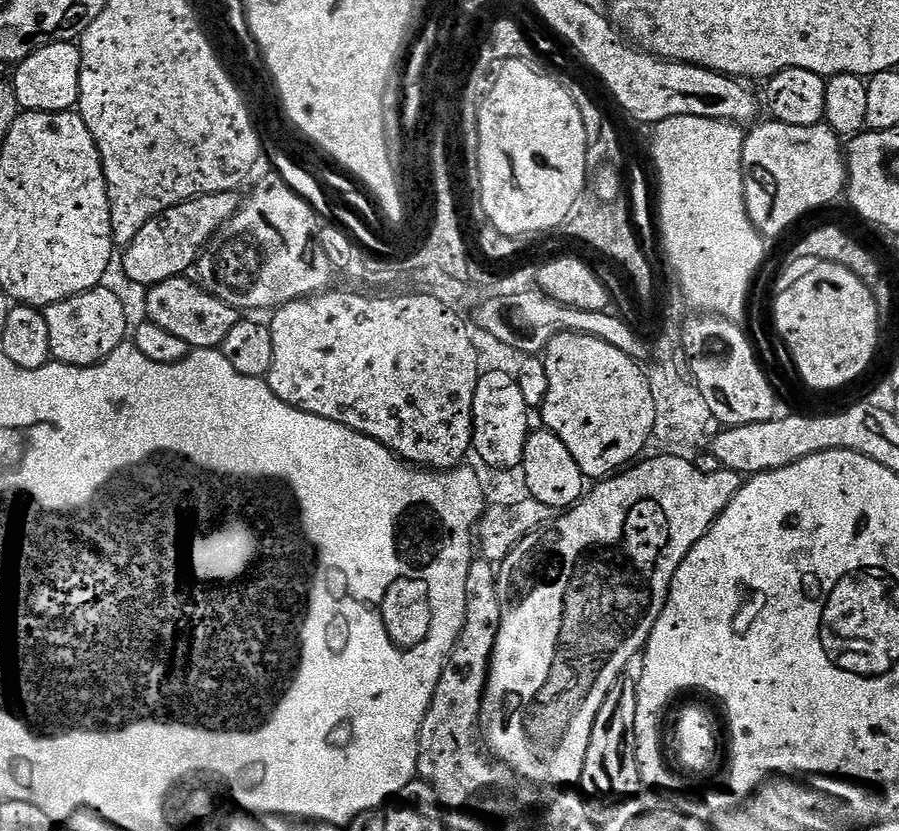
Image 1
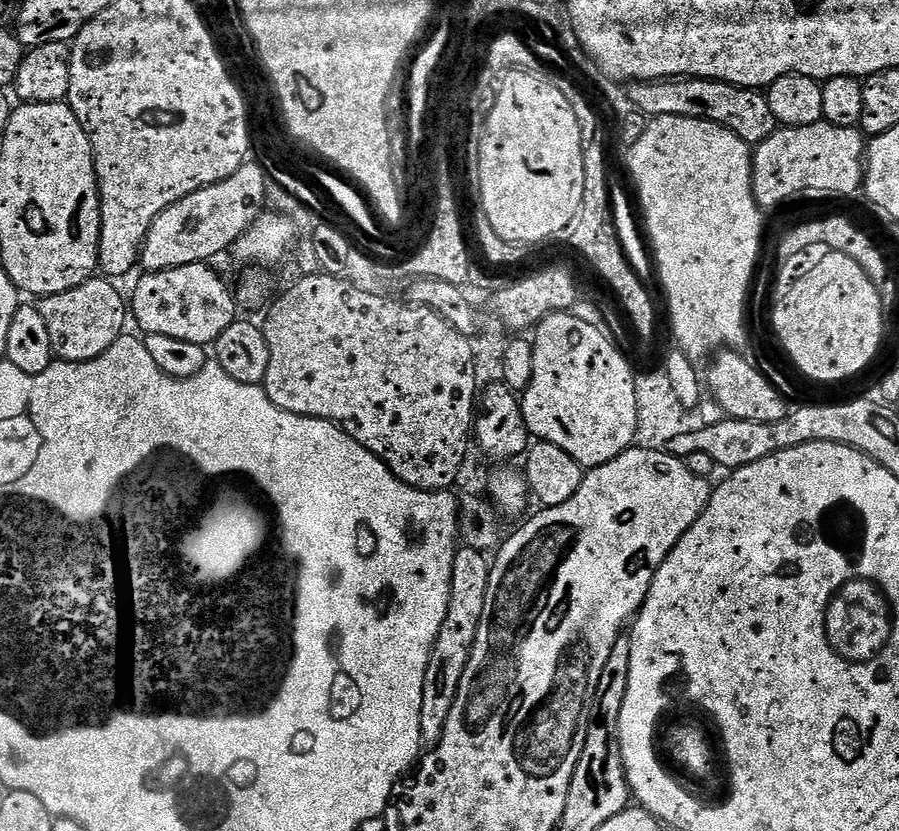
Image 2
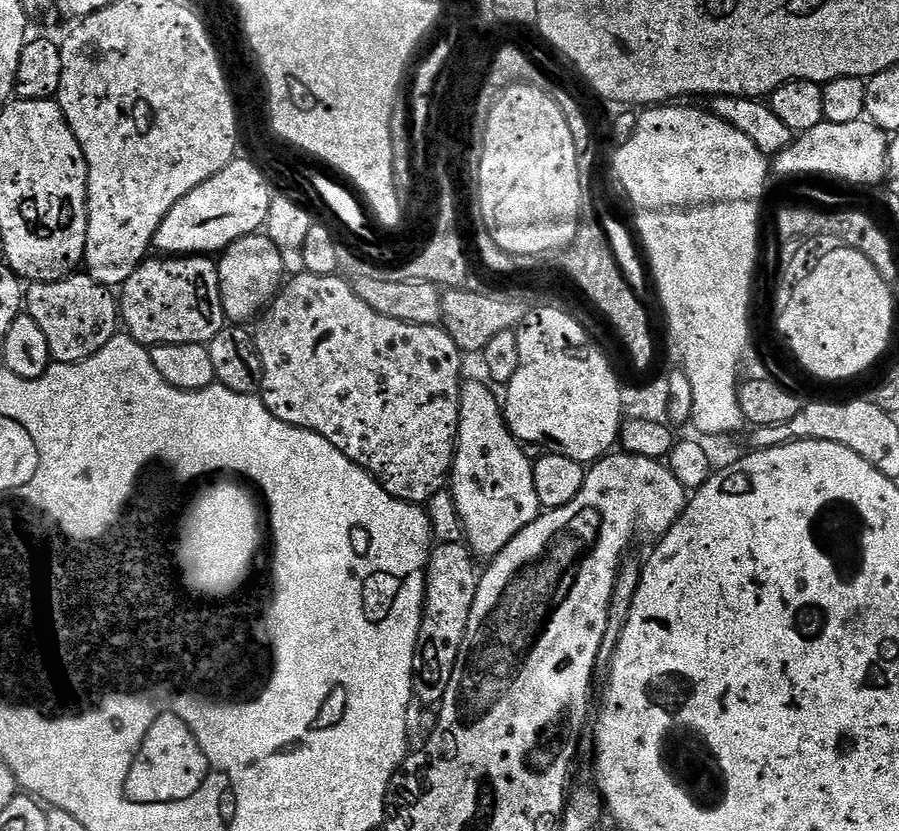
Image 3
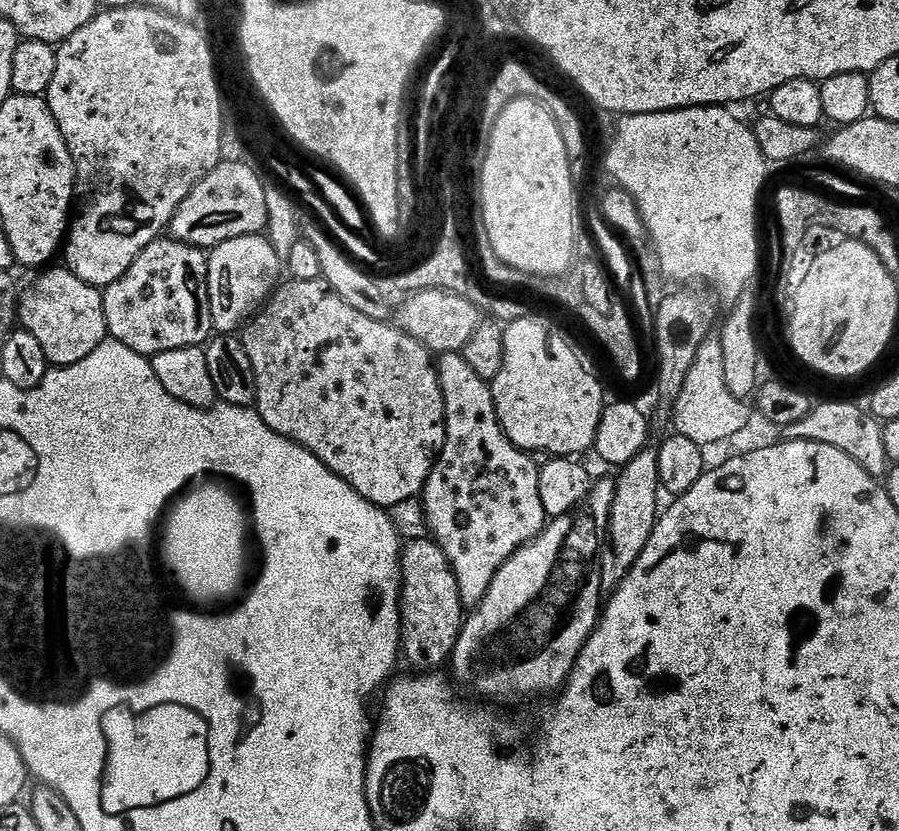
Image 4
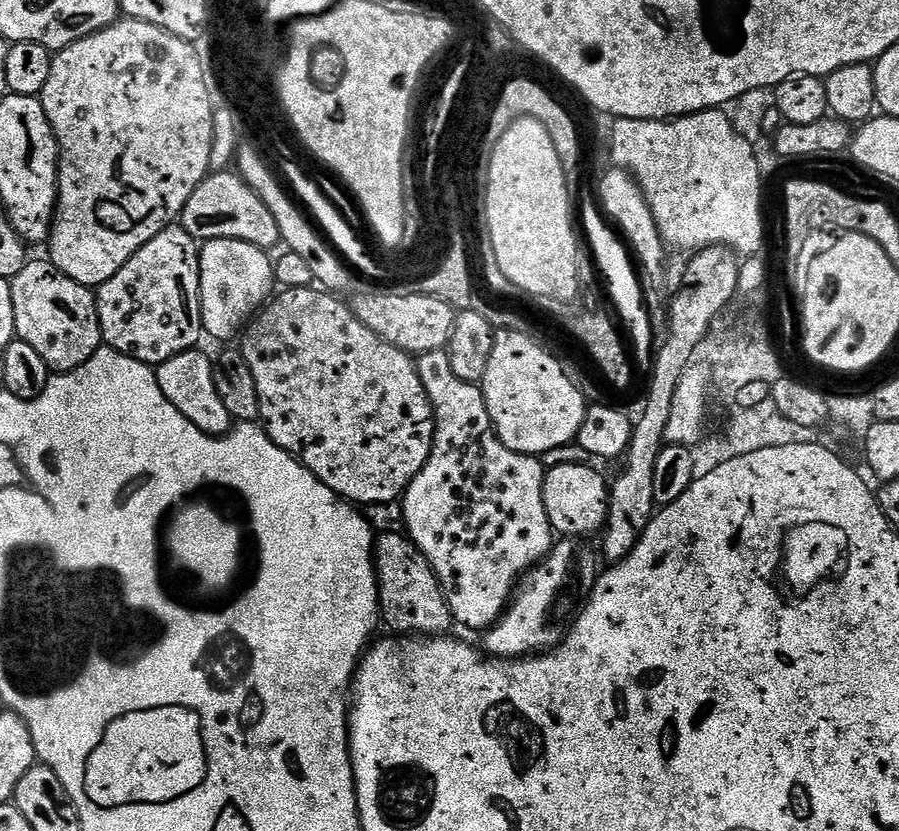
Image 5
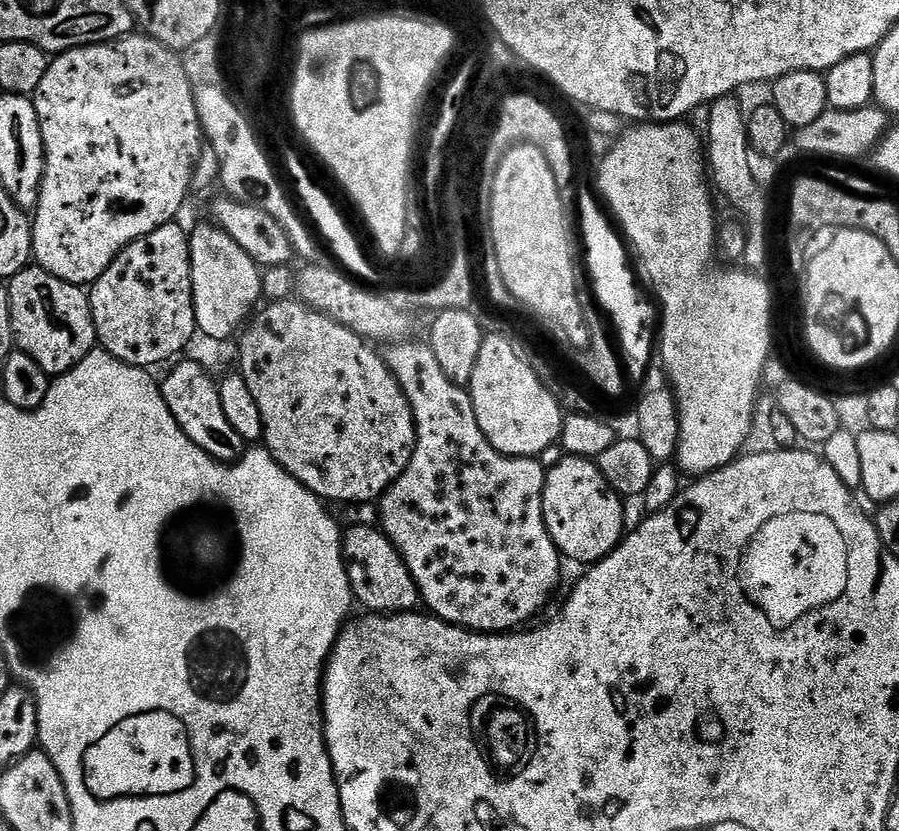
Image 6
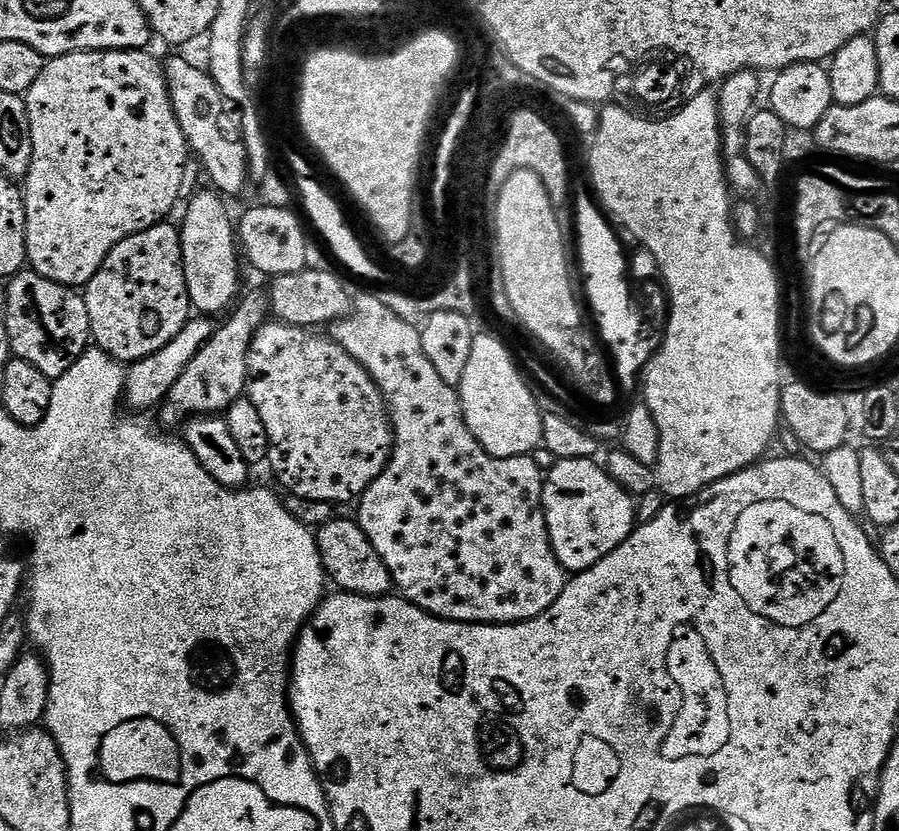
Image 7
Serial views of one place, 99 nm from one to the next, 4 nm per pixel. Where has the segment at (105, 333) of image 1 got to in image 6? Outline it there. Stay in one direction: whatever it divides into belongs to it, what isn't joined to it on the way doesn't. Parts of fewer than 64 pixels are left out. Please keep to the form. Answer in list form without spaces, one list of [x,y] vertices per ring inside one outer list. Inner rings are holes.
[[[39,266],[24,268],[7,285],[15,347],[30,354],[48,377],[63,376],[97,347],[89,293],[81,285],[62,282]]]

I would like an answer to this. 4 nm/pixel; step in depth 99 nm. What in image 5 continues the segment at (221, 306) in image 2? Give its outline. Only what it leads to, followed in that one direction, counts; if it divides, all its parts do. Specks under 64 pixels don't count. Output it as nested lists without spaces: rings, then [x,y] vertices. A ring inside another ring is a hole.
[[[183,226],[162,230],[142,250],[99,288],[95,289],[96,309],[103,343],[143,364],[159,366],[183,352],[193,351],[204,332],[200,309],[200,248]]]

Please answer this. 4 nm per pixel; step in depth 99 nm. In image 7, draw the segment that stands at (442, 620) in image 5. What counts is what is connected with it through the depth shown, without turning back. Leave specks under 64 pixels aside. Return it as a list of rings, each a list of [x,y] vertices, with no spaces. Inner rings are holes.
[[[328,520],[315,533],[316,545],[324,563],[324,571],[336,583],[337,589],[353,592],[359,596],[387,596],[394,585],[386,562],[378,558],[378,550],[370,546],[370,538],[360,529],[359,523],[352,520]]]

